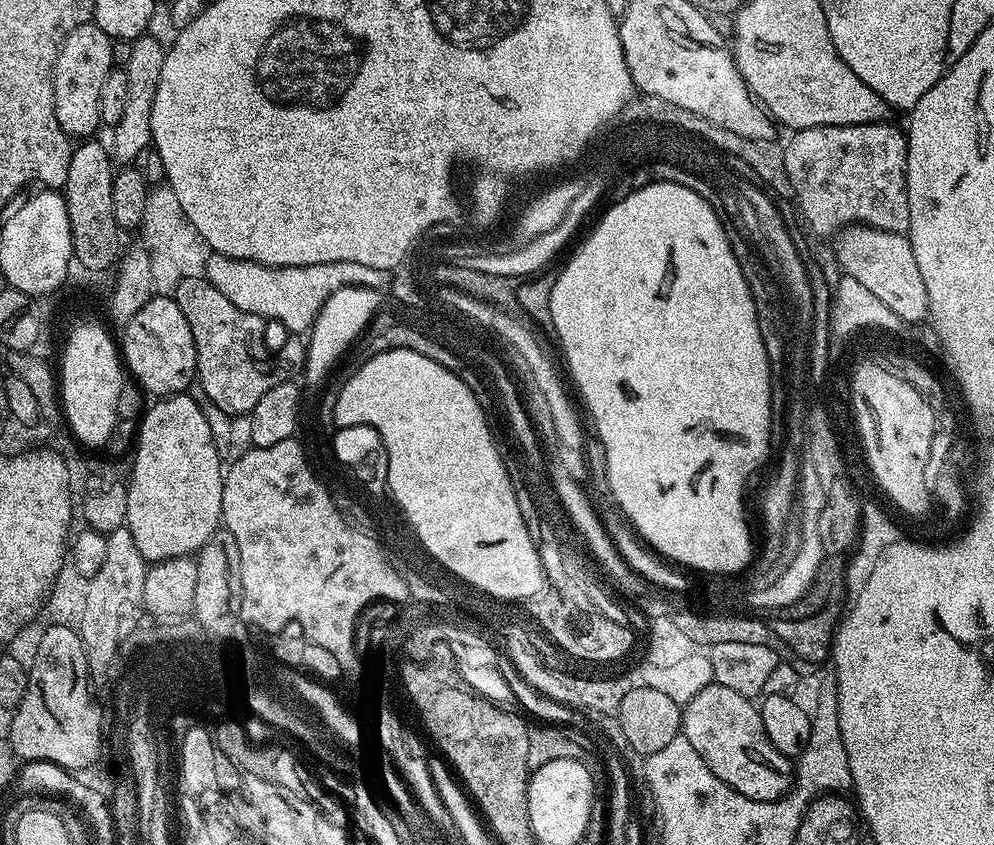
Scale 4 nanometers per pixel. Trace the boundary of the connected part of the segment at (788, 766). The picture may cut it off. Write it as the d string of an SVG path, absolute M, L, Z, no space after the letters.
M708 682L682 708L682 734L726 786L751 800L780 800L794 787L794 764L770 742L759 707L726 685Z

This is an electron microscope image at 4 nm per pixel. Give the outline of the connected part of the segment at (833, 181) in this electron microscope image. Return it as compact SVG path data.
M892 122L855 124L854 126L814 126L791 133L792 144L783 145L786 174L794 193L795 203L800 203L799 215L817 237L835 237L841 230L854 224L867 224L869 228L887 232L907 233L910 226L908 201L908 138Z

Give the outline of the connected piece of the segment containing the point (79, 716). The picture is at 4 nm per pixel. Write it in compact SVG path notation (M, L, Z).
M55 628L44 637L40 653L30 664L25 694L12 713L10 739L21 761L41 760L77 770L92 763L102 750L96 739L92 714L96 709L88 703L84 686L84 658L75 636Z

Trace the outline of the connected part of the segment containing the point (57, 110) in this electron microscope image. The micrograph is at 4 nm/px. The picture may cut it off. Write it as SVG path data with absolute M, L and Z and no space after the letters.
M89 22L70 30L60 44L60 53L52 67L52 93L54 94L54 114L58 118L58 126L70 138L92 138L97 135L96 128L101 127L98 114L98 90L102 90L102 82L106 82L106 74L114 67L112 60L113 37L105 32L99 23Z

